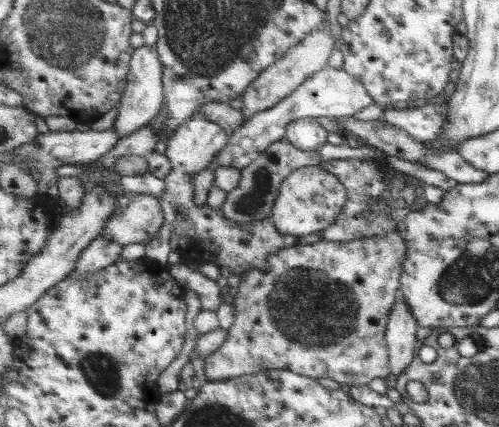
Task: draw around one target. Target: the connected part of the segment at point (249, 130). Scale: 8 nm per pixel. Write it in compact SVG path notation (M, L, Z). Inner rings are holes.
M327 67L314 73L290 97L284 98L273 108L259 111L246 119L242 127L229 136L229 144L217 155L219 167L230 166L242 170L252 164L274 142L285 138L290 123L302 118L327 117L340 119L354 117L358 112L377 105L366 86L352 74L340 68Z

